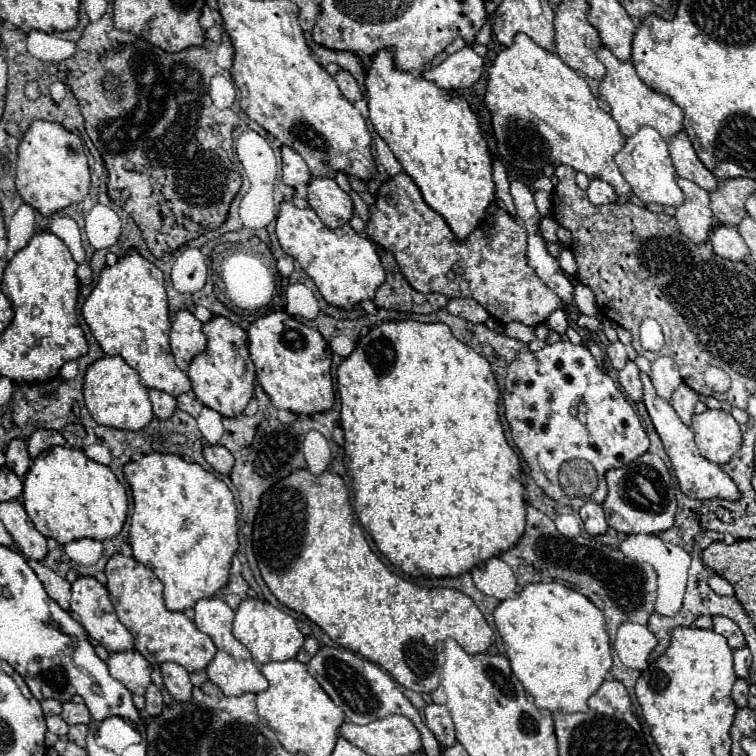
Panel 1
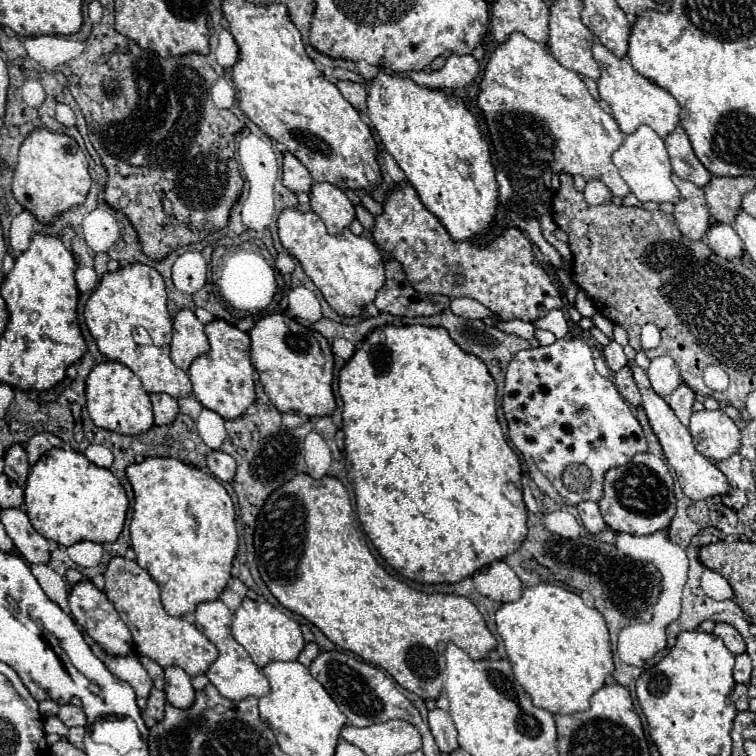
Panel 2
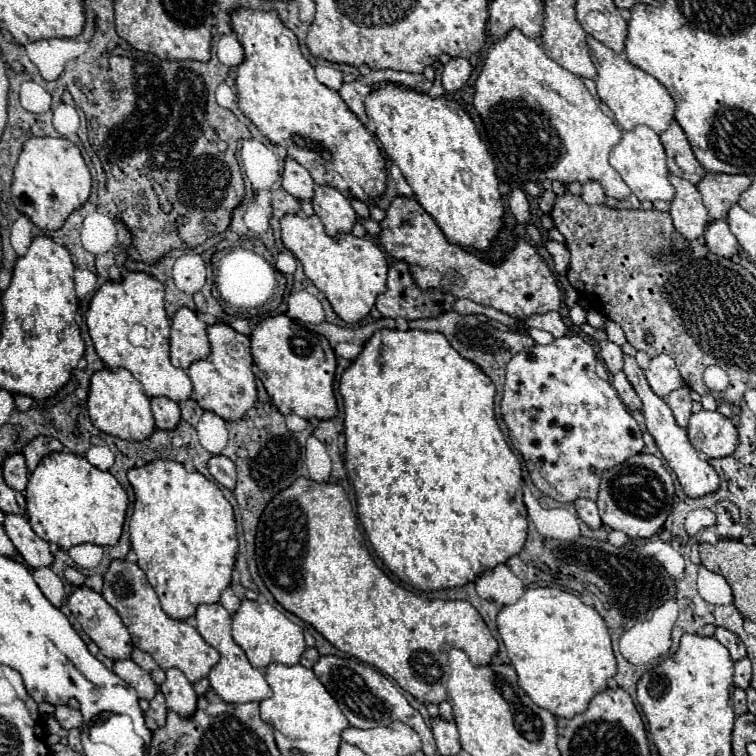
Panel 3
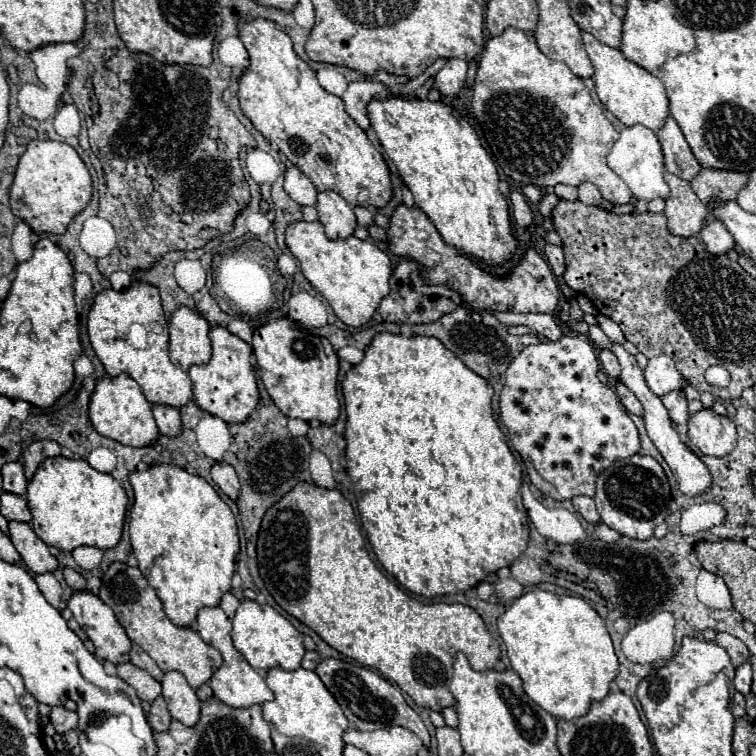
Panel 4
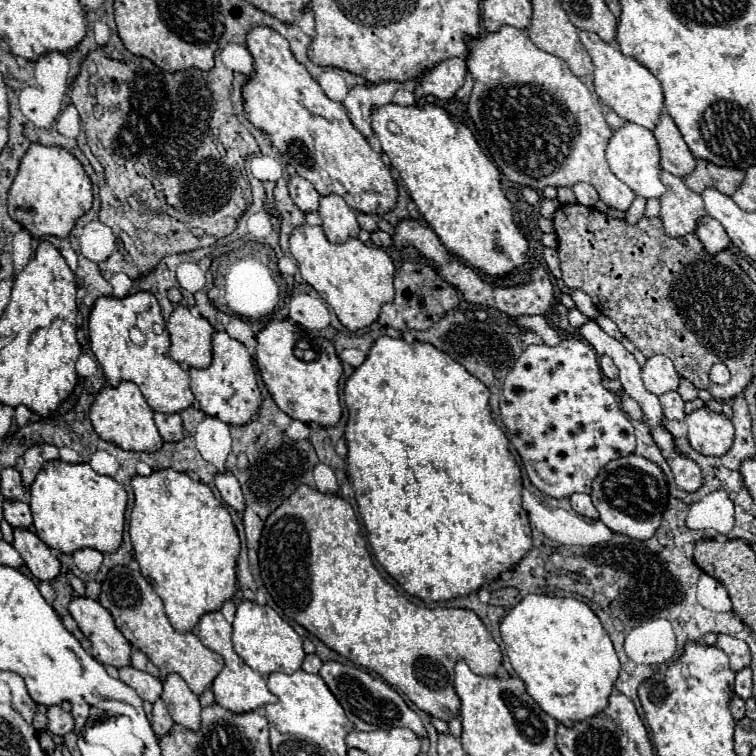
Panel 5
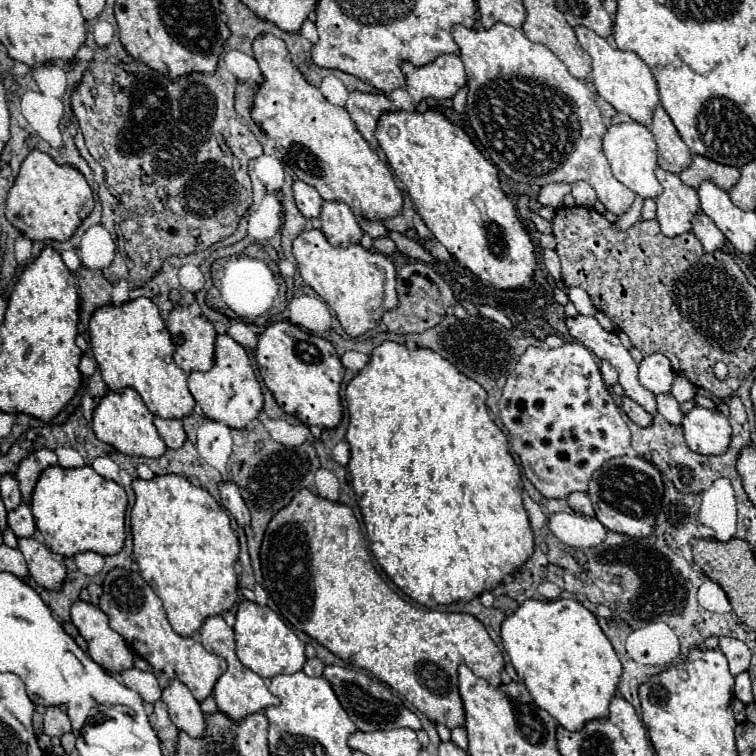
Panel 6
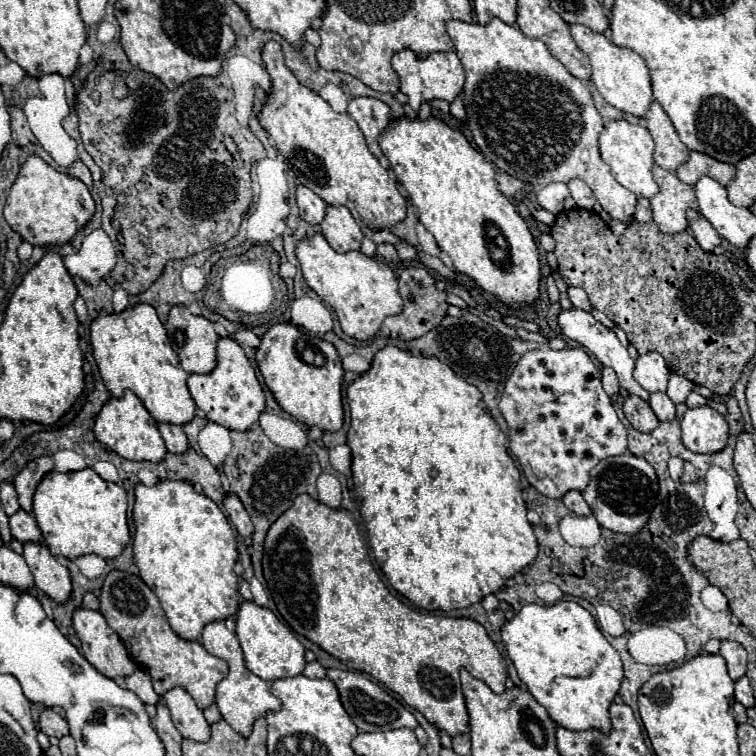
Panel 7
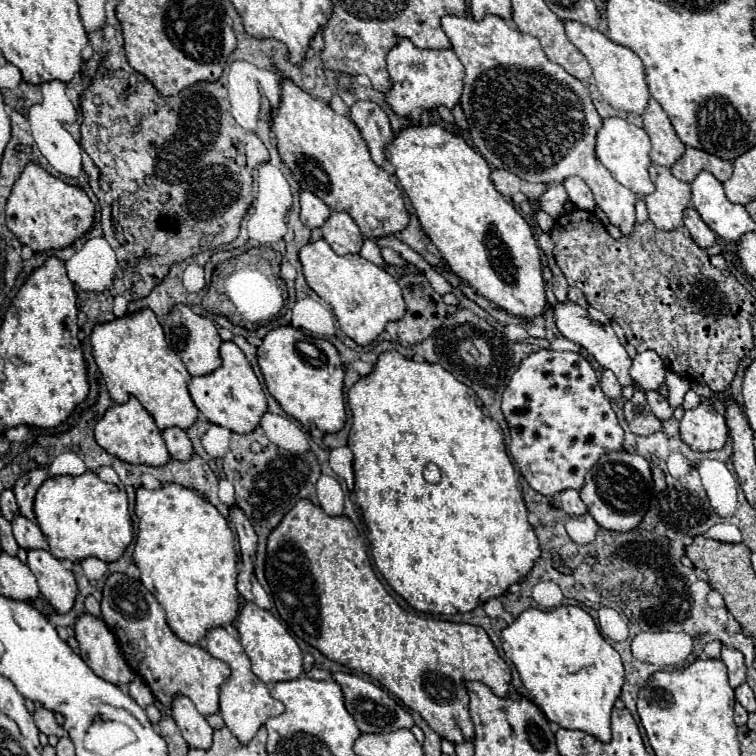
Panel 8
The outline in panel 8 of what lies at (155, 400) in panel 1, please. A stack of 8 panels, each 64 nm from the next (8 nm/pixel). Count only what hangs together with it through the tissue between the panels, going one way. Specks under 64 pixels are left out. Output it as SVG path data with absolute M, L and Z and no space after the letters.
M166 428L162 432L162 438L164 438L164 442L166 442L168 452L170 452L172 458L176 458L180 462L192 458L192 454L194 454L192 442L190 442L190 438L186 436L184 430L180 430L180 428Z

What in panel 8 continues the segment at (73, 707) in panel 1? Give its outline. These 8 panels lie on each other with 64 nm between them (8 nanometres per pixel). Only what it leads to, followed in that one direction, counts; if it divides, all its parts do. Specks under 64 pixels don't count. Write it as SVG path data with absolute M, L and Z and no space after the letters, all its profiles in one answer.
M36 708L32 716L34 716L34 722L36 722L38 730L40 730L40 732L44 732L46 736L50 736L50 734L66 736L66 730L64 730L62 726L58 726L58 722L56 722L54 714L52 714L52 712L48 712L46 708Z

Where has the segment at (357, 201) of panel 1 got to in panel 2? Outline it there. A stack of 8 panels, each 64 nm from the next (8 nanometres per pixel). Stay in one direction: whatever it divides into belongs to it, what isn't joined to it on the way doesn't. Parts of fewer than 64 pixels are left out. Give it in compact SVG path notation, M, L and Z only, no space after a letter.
M358 206L358 208L356 208L356 218L360 220L360 224L364 226L366 232L372 232L372 230L374 230L374 216L372 216L366 208Z

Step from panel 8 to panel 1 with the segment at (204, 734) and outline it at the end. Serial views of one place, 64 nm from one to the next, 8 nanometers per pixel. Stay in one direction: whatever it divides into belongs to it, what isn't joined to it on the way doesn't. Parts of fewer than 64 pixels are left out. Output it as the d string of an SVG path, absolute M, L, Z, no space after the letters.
M174 662L162 664L162 678L164 678L164 686L170 692L170 696L176 702L190 702L192 700L192 682L188 678L188 672Z

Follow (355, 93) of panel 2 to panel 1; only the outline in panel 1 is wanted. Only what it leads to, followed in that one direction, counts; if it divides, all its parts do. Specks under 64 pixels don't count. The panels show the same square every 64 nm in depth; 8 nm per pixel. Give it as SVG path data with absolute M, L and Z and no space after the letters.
M340 70L334 76L336 82L338 82L338 86L340 92L342 92L342 96L346 98L346 100L350 100L350 102L356 102L356 100L362 100L362 90L358 88L357 81L352 78L352 75L349 72L344 72L344 70Z

